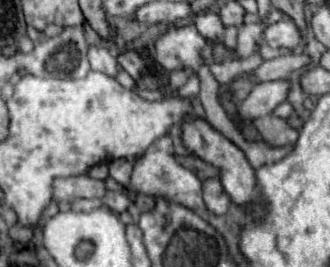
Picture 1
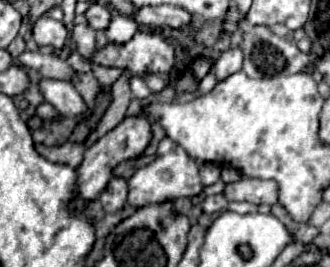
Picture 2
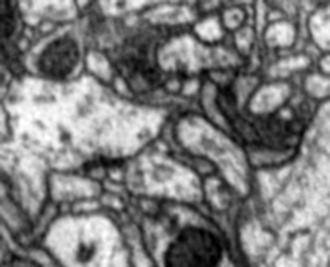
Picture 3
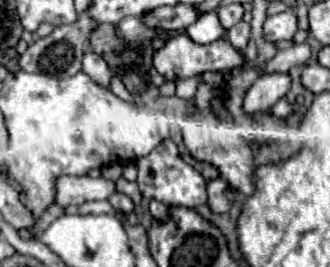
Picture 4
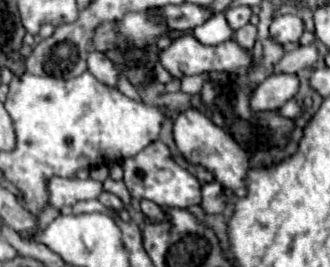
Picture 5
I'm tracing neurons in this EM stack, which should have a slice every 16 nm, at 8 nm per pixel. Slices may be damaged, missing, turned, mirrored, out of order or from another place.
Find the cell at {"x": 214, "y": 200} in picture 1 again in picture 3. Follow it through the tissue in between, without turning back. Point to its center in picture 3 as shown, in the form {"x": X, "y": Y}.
{"x": 218, "y": 198}

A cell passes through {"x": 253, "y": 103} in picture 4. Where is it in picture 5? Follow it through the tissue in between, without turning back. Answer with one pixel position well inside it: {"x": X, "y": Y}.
{"x": 280, "y": 87}

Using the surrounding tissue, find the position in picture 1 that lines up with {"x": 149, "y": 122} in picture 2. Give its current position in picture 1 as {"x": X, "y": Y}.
{"x": 181, "y": 121}

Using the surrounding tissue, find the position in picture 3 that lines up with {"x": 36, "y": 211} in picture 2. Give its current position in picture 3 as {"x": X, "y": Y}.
{"x": 294, "y": 213}

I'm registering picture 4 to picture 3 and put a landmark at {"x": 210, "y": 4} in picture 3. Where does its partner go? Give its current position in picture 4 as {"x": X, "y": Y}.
{"x": 205, "y": 4}

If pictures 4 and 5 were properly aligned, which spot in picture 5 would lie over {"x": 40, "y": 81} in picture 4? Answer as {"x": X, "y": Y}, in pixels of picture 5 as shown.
{"x": 47, "y": 83}

